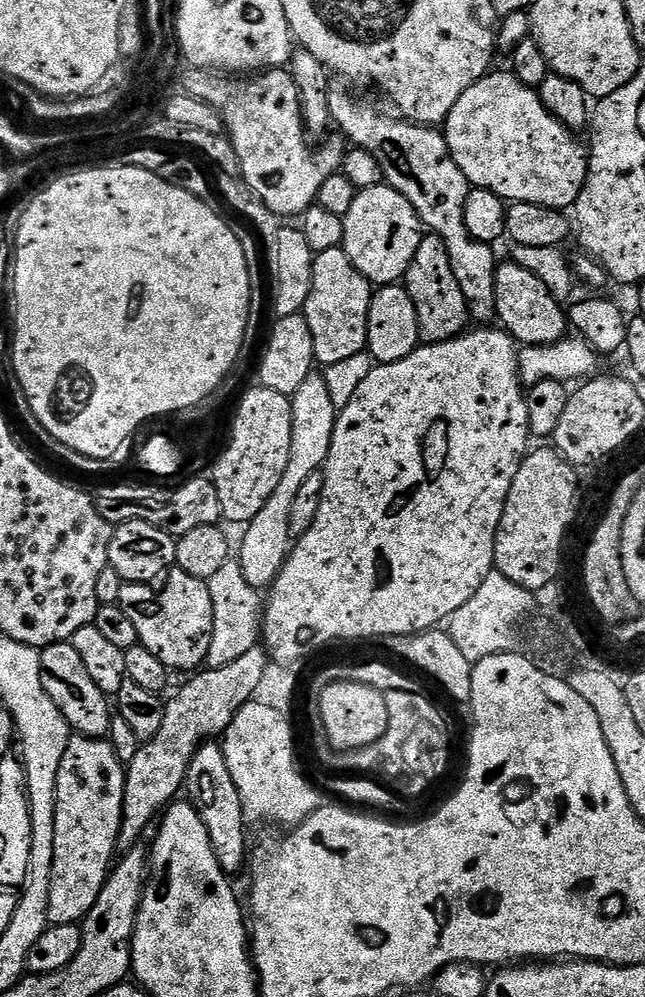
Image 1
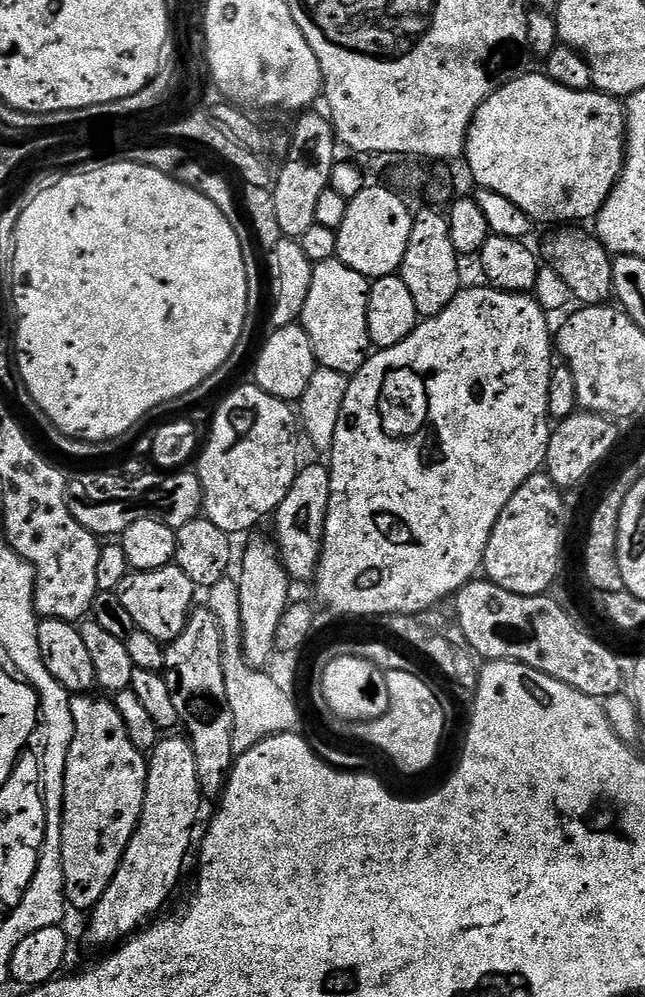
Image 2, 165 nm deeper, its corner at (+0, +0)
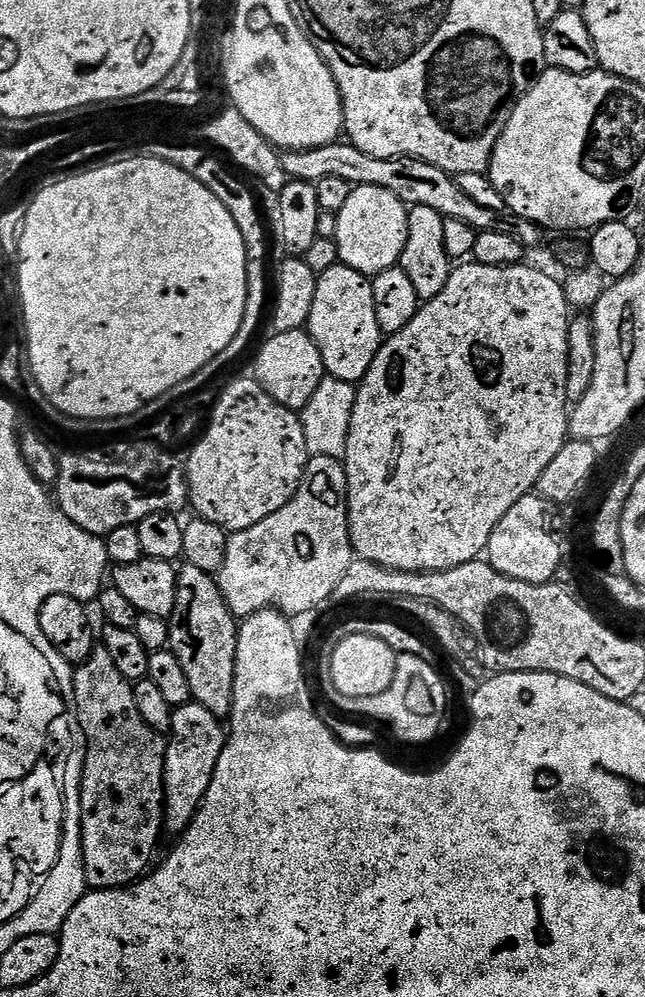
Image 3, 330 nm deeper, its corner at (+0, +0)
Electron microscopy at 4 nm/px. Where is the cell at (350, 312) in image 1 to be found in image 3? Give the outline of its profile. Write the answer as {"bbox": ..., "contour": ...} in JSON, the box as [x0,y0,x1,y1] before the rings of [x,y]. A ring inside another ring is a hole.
{"bbox":[306,263,382,385],"contour":[[[342,263],[319,273],[306,331],[314,346],[318,346],[318,354],[322,354],[325,373],[342,382],[359,385],[370,370],[382,343],[378,314],[374,314],[371,279]]]}

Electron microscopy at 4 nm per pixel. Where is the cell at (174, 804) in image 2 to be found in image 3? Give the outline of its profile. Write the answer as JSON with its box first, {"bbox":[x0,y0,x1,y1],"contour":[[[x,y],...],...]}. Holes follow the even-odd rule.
{"bbox":[164,704,226,834],"contour":[[[184,704],[172,713],[172,731],[167,733],[164,749],[164,828],[183,834],[204,801],[206,790],[224,749],[226,728],[206,706]]]}

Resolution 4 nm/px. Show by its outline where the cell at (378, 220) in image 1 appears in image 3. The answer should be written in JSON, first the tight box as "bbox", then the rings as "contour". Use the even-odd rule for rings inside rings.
{"bbox":[335,186,409,278],"contour":[[[382,186],[353,187],[346,206],[342,206],[342,210],[336,213],[338,230],[335,242],[340,263],[369,278],[382,270],[397,267],[408,241],[408,210],[409,205],[394,198],[390,190],[382,190]]]}

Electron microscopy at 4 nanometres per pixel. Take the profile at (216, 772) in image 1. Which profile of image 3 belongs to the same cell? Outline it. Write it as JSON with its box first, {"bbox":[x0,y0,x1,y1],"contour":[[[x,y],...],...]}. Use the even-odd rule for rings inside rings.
{"bbox":[167,563,238,717],"contour":[[[185,563],[176,574],[174,610],[167,617],[167,622],[168,648],[182,665],[193,701],[206,706],[206,710],[210,710],[210,714],[216,717],[231,717],[238,620],[224,605],[217,577],[206,570],[198,570],[198,566]]]}

